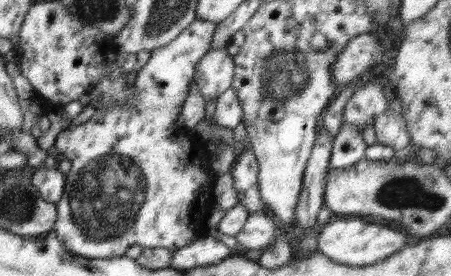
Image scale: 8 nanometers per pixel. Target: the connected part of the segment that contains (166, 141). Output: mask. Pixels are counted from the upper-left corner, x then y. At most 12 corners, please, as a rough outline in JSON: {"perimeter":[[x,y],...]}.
{"perimeter":[[217,23],[151,52],[125,106],[58,134],[53,230],[88,259],[208,236],[178,119]]}

